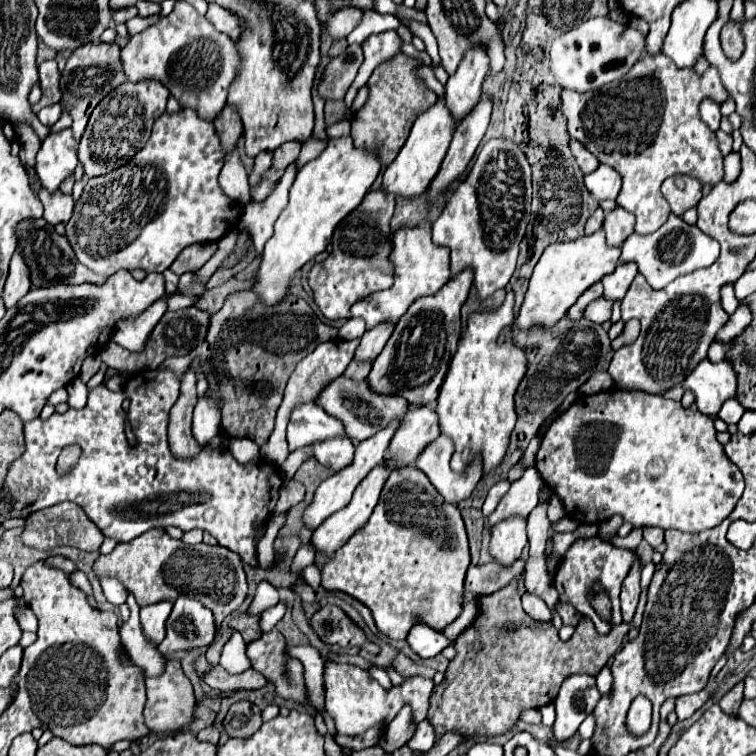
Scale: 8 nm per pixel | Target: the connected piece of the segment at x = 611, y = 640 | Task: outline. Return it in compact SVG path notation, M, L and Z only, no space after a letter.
M516 579L492 595L478 595L478 615L454 641L456 657L450 661L444 681L430 695L428 721L434 727L436 743L446 733L458 733L462 743L474 737L496 737L510 731L520 721L522 711L540 709L554 701L562 681L574 673L598 675L608 659L622 647L622 637L631 627L639 628L648 589L641 592L632 623L616 625L608 635L600 635L588 617L582 617L568 641L558 637L552 621L540 623L526 617L516 591Z

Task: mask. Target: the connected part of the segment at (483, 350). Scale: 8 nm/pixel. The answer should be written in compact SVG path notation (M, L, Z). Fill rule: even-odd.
M508 291L500 309L490 313L472 313L468 317L466 337L458 343L458 351L450 361L450 369L444 377L436 415L440 433L454 441L452 469L464 471L474 457L482 457L484 473L490 473L504 459L510 445L510 433L516 425L514 393L526 373L526 357L520 347L508 337L504 345L498 345L498 333L510 329L514 321L514 293Z

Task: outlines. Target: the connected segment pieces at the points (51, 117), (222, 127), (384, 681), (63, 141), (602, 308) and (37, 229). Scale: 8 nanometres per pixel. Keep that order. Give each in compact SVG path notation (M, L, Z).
M60 103L40 109L40 111L38 111L38 119L40 119L40 123L42 123L42 125L54 125L54 123L60 119Z
M226 105L222 109L222 113L214 119L214 127L216 127L216 133L220 137L220 145L224 149L224 153L232 153L242 137L242 121L238 117L238 113Z
M370 665L368 673L370 673L384 689L390 689L390 687L392 687L392 683L390 683L390 679L388 679L388 675L386 675L384 669L380 669L380 667L376 667L376 665Z
M62 129L58 133L50 133L42 141L34 169L42 187L54 193L70 175L74 175L76 165L76 139L72 137L72 129Z
M598 297L598 301L592 301L586 307L584 317L594 323L604 323L610 319L610 307L612 307L612 301L606 301L606 297Z
M44 217L40 219L26 219L18 223L18 247L22 251L22 257L30 269L30 281L34 287L44 287L44 285L58 285L58 283L66 283L66 285L78 285L78 283L100 283L106 277L104 275L96 275L90 269L86 269L84 265L80 265L76 261L76 255L68 243L68 239L64 235L58 235L54 231L52 225L48 225L48 221Z

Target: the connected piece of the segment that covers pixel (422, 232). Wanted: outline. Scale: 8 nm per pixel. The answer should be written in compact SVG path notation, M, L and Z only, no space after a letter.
M428 223L418 227L402 227L392 237L390 263L394 267L394 285L384 291L374 291L352 305L352 317L362 317L366 329L378 325L378 321L396 321L408 311L408 307L422 295L434 295L450 280L450 249L436 247L432 243L432 229Z

